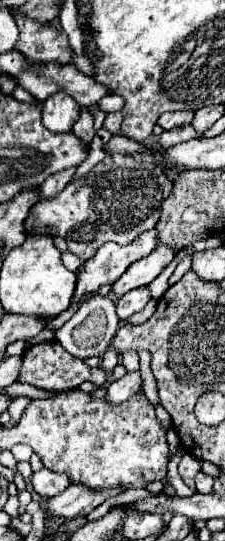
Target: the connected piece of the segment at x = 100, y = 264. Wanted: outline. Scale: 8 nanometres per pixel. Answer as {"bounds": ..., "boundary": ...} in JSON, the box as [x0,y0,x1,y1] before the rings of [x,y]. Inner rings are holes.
{"bounds":[72,231,156,301],"boundary":[[[156,231],[140,233],[130,245],[104,243],[94,257],[84,261],[76,271],[76,291],[72,301],[82,299],[84,295],[94,293],[102,285],[114,283],[134,261],[150,255],[156,247]]]}

